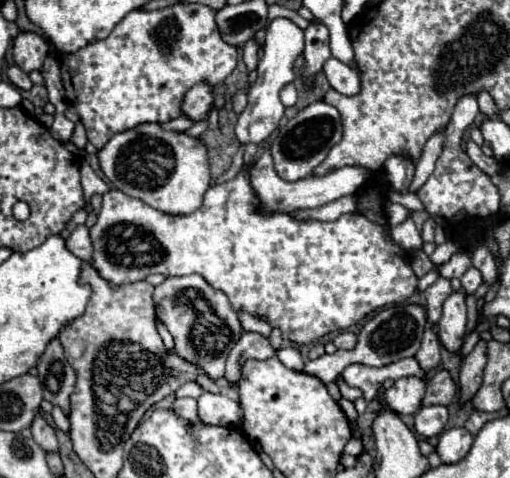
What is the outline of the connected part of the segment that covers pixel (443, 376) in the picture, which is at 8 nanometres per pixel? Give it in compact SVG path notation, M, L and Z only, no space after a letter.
M438 370L430 380L428 380L428 386L426 386L426 396L422 400L422 404L452 404L452 400L456 398L458 394L458 386L456 382L452 380L450 372L448 370Z

